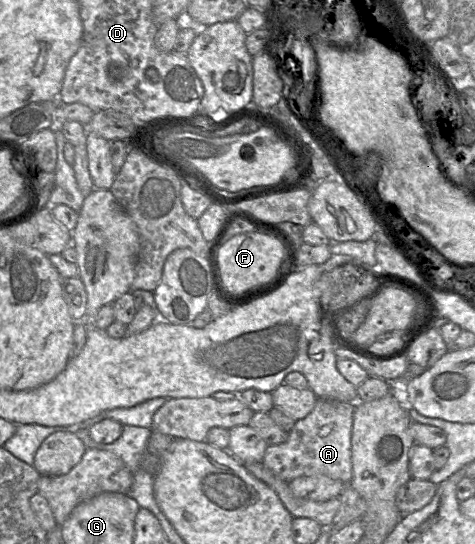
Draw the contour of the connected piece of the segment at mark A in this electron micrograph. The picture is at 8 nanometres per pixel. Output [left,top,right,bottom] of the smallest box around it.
[262,398,354,485]

